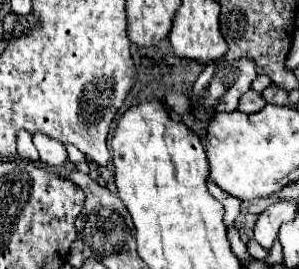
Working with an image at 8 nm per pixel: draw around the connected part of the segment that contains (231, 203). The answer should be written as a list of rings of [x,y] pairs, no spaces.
[[[208,179],[208,189],[210,189],[210,193],[220,201],[220,203],[224,203],[224,221],[226,221],[226,225],[232,225],[234,223],[234,219],[238,217],[238,213],[240,213],[240,201],[236,199],[236,197],[232,197],[232,195],[226,195],[220,187],[216,187],[214,185],[214,181],[212,179]]]

